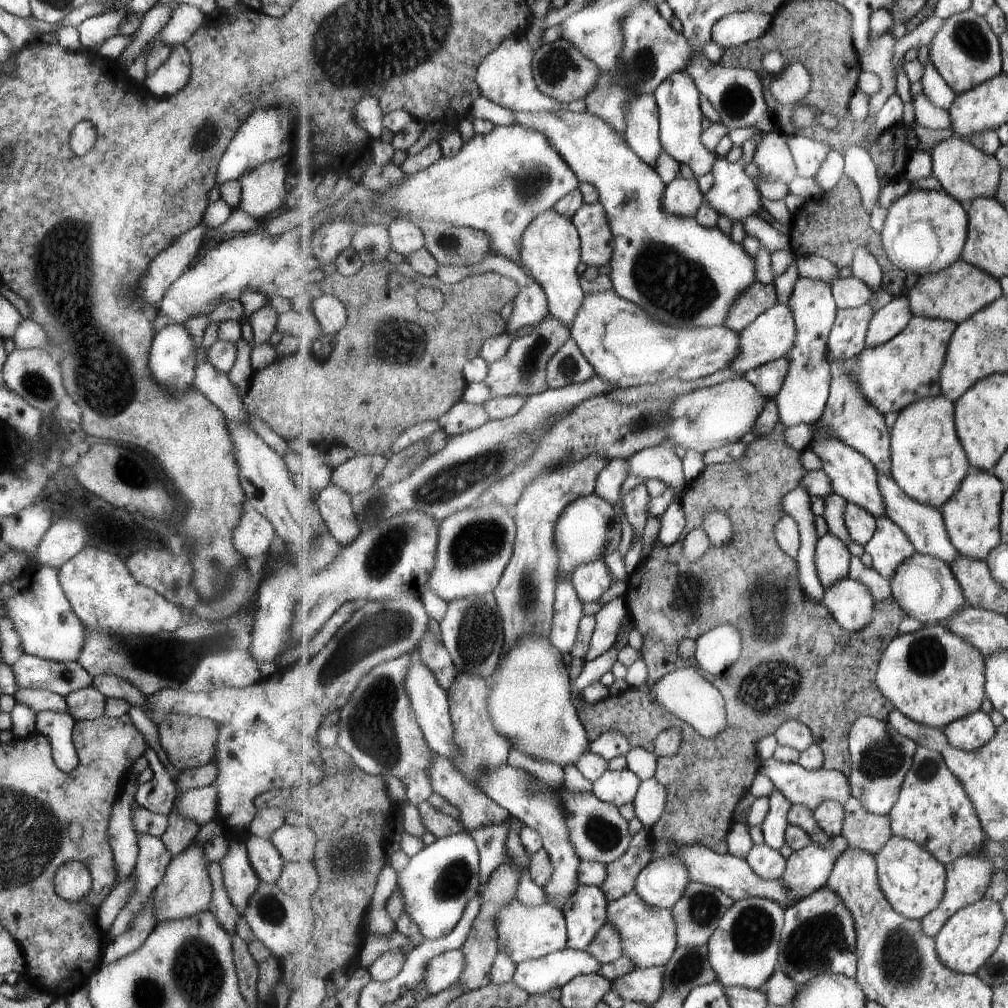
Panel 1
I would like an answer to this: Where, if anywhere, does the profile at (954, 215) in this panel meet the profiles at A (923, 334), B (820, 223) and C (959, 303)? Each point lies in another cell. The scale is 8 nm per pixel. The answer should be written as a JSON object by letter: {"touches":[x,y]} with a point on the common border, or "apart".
{"A":"apart","B":{"touches":[888,257]},"C":{"touches":[942,270]}}

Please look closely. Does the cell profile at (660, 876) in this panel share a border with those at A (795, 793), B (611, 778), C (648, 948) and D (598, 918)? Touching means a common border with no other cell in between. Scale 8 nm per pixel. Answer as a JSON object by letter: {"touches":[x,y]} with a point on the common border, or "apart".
{"A":"apart","B":"apart","C":{"touches":[649,904]},"D":"apart"}

